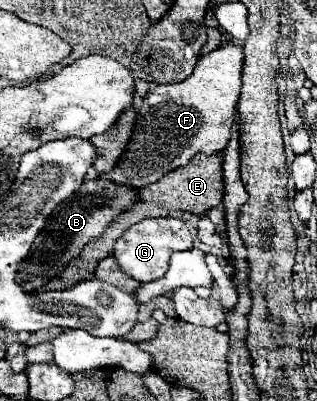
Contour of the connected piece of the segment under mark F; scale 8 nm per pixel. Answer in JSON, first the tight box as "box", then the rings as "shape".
{"box":[102,44,244,188],"shape":[[[222,44],[212,54],[198,60],[194,72],[176,84],[152,84],[150,92],[136,110],[134,134],[116,168],[102,174],[106,180],[142,188],[186,166],[198,152],[216,154],[230,142],[230,128],[236,118],[236,106],[242,86],[244,48],[240,44]]]}

